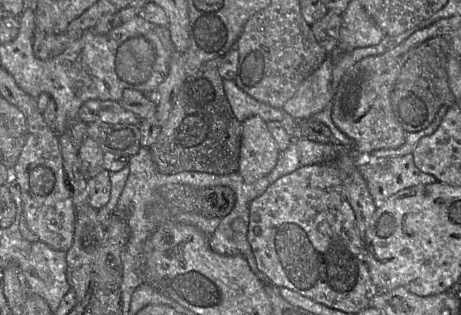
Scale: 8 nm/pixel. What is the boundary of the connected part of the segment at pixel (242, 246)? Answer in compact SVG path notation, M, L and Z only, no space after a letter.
M250 195L239 198L235 207L223 218L219 225L209 236L211 249L222 255L242 255L252 273L264 284L271 283L269 279L261 273L256 265L254 255L247 240L249 222L249 200Z

